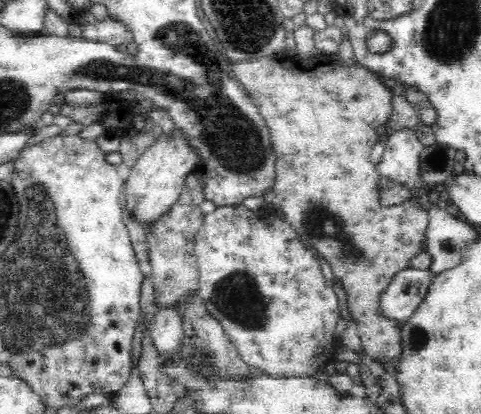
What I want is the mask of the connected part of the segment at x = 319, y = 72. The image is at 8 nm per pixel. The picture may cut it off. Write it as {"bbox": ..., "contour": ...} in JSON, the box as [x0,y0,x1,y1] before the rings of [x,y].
{"bbox":[229,53,429,367],"contour":[[[315,53],[314,60],[312,62],[302,61],[301,59],[286,58],[283,55],[259,58],[258,60],[243,60],[234,63],[229,63],[230,73],[233,78],[239,82],[249,95],[255,100],[259,113],[262,115],[262,119],[266,122],[267,128],[271,136],[271,142],[273,142],[273,150],[277,156],[275,163],[275,185],[274,191],[275,198],[273,206],[277,208],[282,215],[285,215],[285,221],[295,230],[295,233],[307,243],[307,247],[313,251],[313,253],[319,253],[327,265],[333,269],[335,273],[335,279],[337,283],[341,285],[341,289],[345,291],[347,295],[347,306],[353,321],[357,322],[357,330],[359,338],[361,339],[363,351],[362,354],[375,360],[377,363],[385,362],[391,364],[391,366],[399,367],[399,363],[402,361],[402,325],[399,320],[390,319],[381,312],[381,297],[383,291],[387,289],[387,285],[393,281],[395,274],[403,269],[409,267],[409,261],[421,253],[425,249],[425,243],[427,243],[427,227],[429,225],[428,212],[425,207],[419,203],[416,197],[411,197],[407,201],[394,206],[385,206],[381,203],[379,198],[379,172],[377,171],[377,164],[371,162],[369,155],[371,155],[371,149],[373,145],[378,142],[379,136],[376,134],[377,127],[385,125],[387,119],[389,119],[390,109],[392,104],[390,103],[391,89],[389,89],[377,74],[371,72],[360,64],[355,69],[346,69],[336,64],[336,54],[323,55],[322,53]]]}

